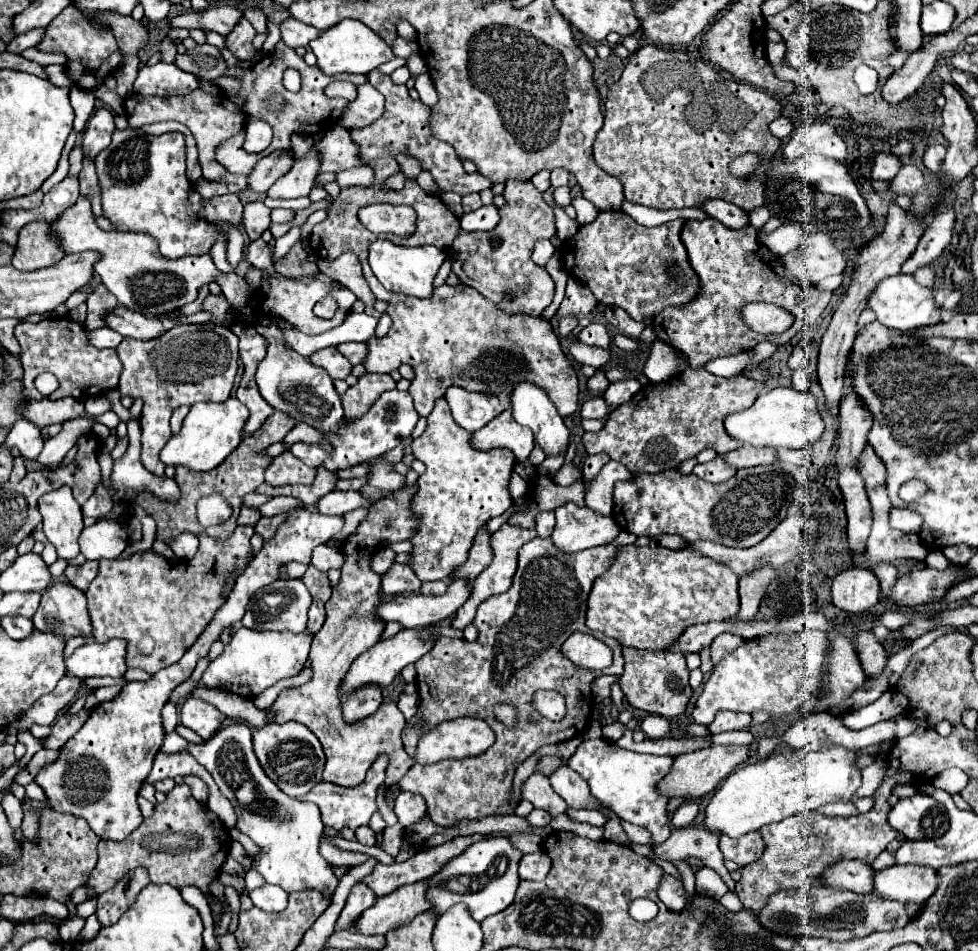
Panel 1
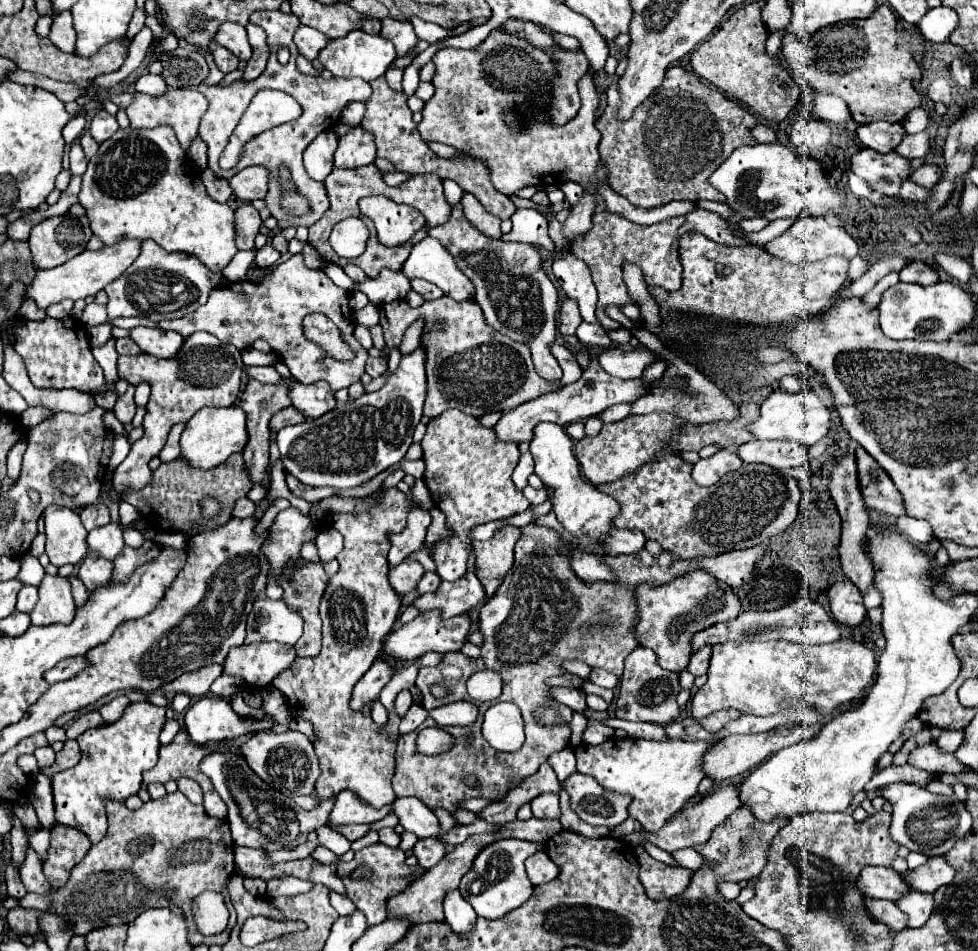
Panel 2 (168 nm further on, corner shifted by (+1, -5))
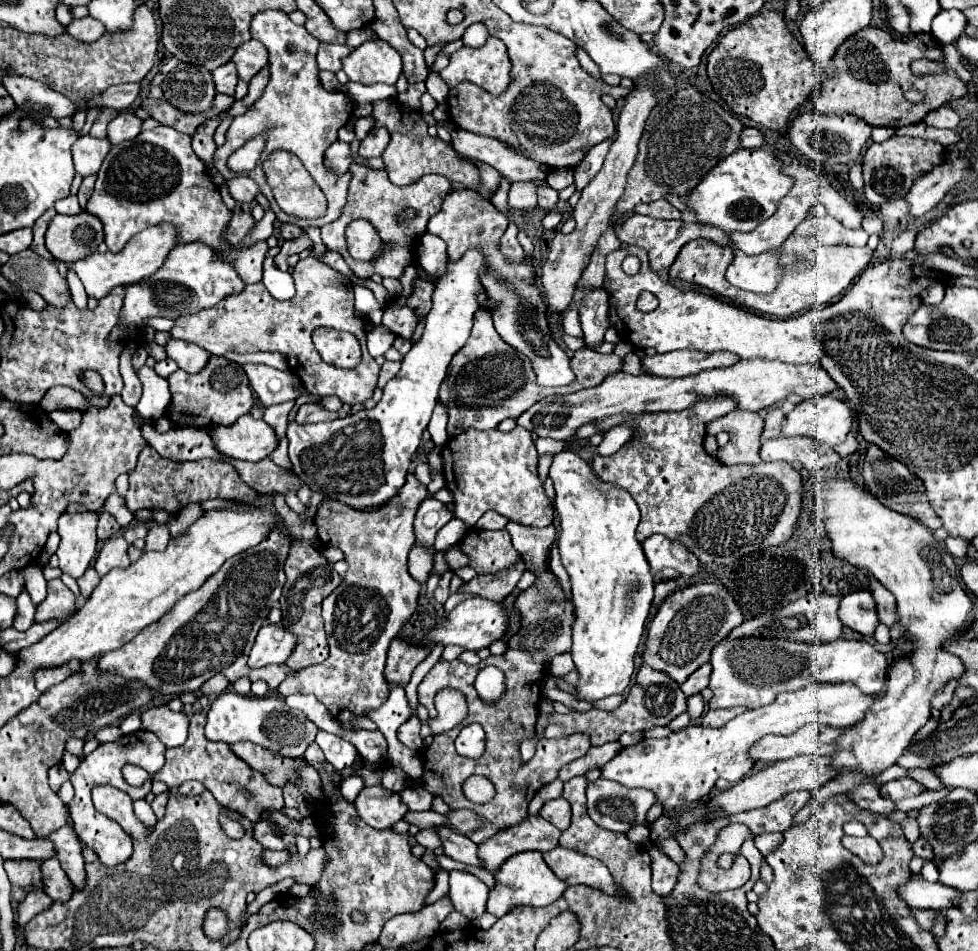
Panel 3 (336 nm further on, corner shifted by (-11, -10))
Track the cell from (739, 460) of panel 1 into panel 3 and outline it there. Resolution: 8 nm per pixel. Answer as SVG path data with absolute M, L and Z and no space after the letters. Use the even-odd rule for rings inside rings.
M775 437L765 439L761 445L761 459L763 461L787 461L799 463L809 471L823 469L835 465L841 457L833 451L833 447L819 443L811 437Z

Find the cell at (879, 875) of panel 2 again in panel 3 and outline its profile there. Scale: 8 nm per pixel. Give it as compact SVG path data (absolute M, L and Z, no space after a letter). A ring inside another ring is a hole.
M921 877L909 879L905 885L899 887L901 897L915 909L935 909L945 911L949 907L959 905L961 891L947 887L943 883L929 883Z

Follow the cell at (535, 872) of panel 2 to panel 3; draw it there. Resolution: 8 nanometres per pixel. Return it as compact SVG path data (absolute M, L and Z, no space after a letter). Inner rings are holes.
M557 845L555 849L543 853L545 863L569 885L587 885L603 891L605 895L623 895L623 889L611 877L605 863L595 857L583 855L577 849L567 849Z

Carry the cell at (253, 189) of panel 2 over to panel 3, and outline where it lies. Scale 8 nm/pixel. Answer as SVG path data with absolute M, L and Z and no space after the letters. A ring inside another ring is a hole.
M239 175L235 179L227 181L227 189L235 201L251 203L255 195L259 193L259 187L255 187L255 181L251 181L247 175Z

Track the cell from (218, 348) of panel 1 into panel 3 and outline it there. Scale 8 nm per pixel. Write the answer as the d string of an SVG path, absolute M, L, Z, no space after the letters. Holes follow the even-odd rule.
M211 357L211 363L201 373L185 373L177 369L167 377L171 387L171 405L167 409L167 417L173 425L193 425L193 427L209 427L213 425L233 425L241 415L249 413L253 407L253 391L249 387L249 379L241 365L227 361L223 357Z

